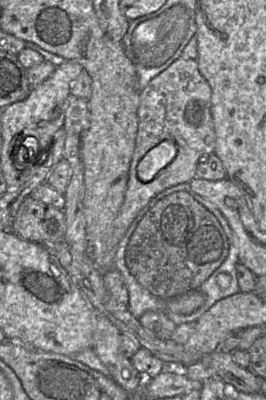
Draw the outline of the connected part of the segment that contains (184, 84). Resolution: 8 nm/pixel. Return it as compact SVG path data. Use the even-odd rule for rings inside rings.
M179 57L140 91L137 109L138 129L124 201L110 226L110 236L105 243L89 243L87 240L86 254L101 272L113 268L118 244L138 212L163 190L177 184L189 183L196 177L198 163L205 156L214 153L215 131L210 107L211 88L201 75L196 59ZM166 140L175 145L175 158L151 181L141 182L137 176L139 162L150 149Z

